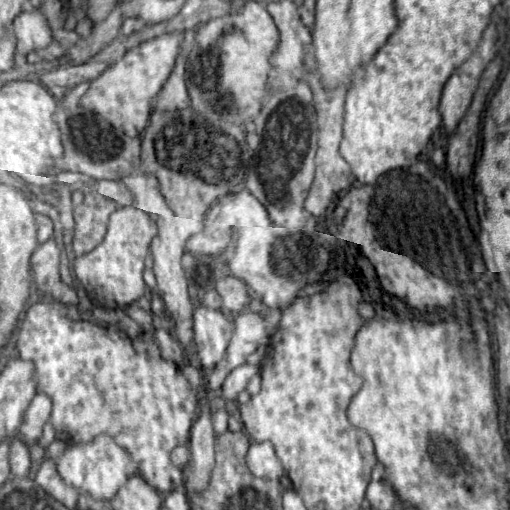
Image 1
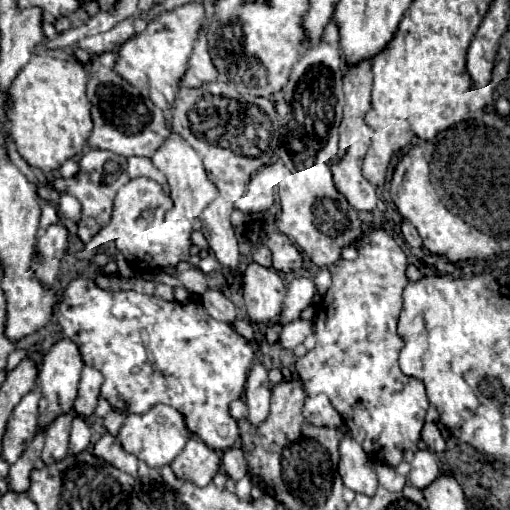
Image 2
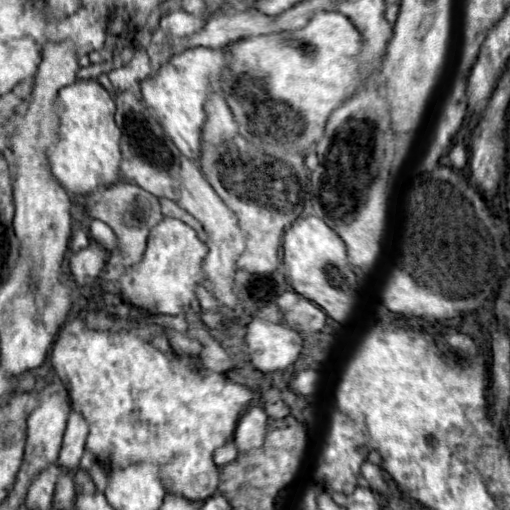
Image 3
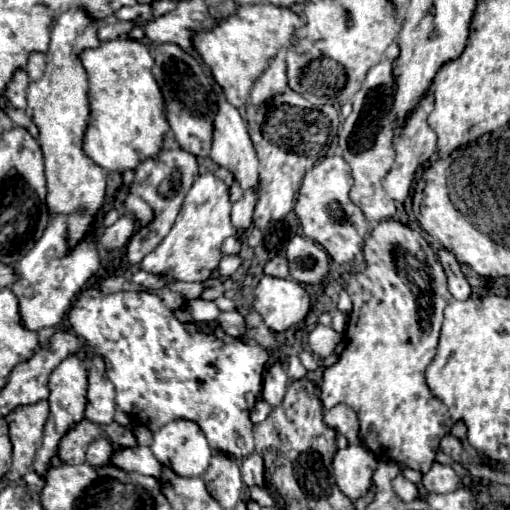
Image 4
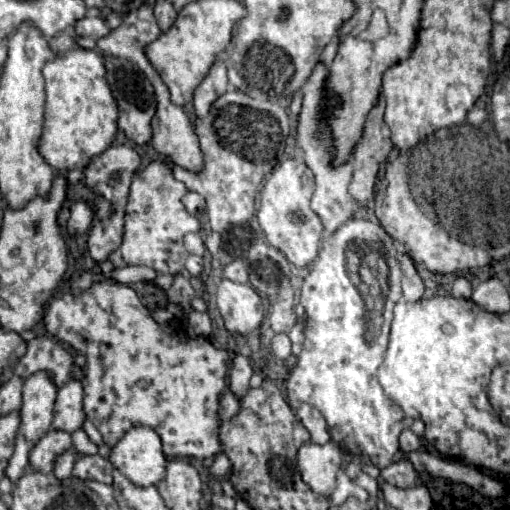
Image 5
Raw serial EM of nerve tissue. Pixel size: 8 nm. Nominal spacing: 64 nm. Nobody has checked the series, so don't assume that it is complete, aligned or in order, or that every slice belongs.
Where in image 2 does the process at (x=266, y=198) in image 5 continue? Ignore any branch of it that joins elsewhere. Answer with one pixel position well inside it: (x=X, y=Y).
(x=312, y=212)

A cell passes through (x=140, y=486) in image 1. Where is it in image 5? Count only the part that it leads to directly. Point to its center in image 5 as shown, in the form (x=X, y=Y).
(x=181, y=490)

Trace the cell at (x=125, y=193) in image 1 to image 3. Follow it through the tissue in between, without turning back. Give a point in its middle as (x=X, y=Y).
(x=170, y=209)

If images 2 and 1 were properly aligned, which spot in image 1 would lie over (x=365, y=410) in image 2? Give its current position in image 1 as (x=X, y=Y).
(x=308, y=463)

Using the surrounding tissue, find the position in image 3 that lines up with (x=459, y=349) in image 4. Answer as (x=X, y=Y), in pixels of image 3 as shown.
(x=363, y=378)

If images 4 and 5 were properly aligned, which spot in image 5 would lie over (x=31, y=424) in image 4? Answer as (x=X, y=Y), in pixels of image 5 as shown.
(x=3, y=431)

